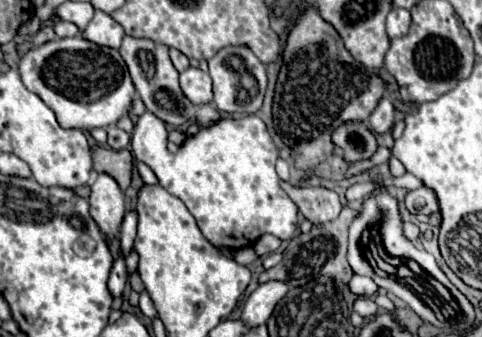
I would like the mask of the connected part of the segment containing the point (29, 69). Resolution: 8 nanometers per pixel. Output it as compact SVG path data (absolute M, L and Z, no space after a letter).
M82 36L56 38L38 48L32 48L20 58L18 70L26 88L38 94L42 102L54 110L60 126L64 128L90 130L116 124L130 112L136 94L120 52L96 46Z

